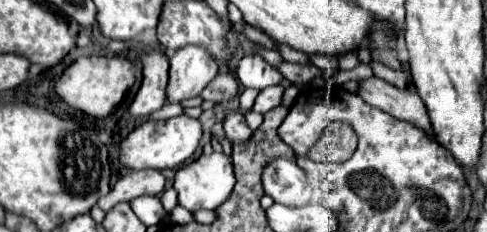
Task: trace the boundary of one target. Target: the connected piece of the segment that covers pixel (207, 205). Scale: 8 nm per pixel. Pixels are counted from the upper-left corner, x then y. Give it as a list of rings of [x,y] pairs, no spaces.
[[[212,153],[210,157],[200,157],[182,169],[178,169],[174,179],[174,189],[178,191],[178,205],[186,207],[188,211],[196,209],[216,209],[222,205],[234,187],[234,171],[232,161],[224,153]]]

